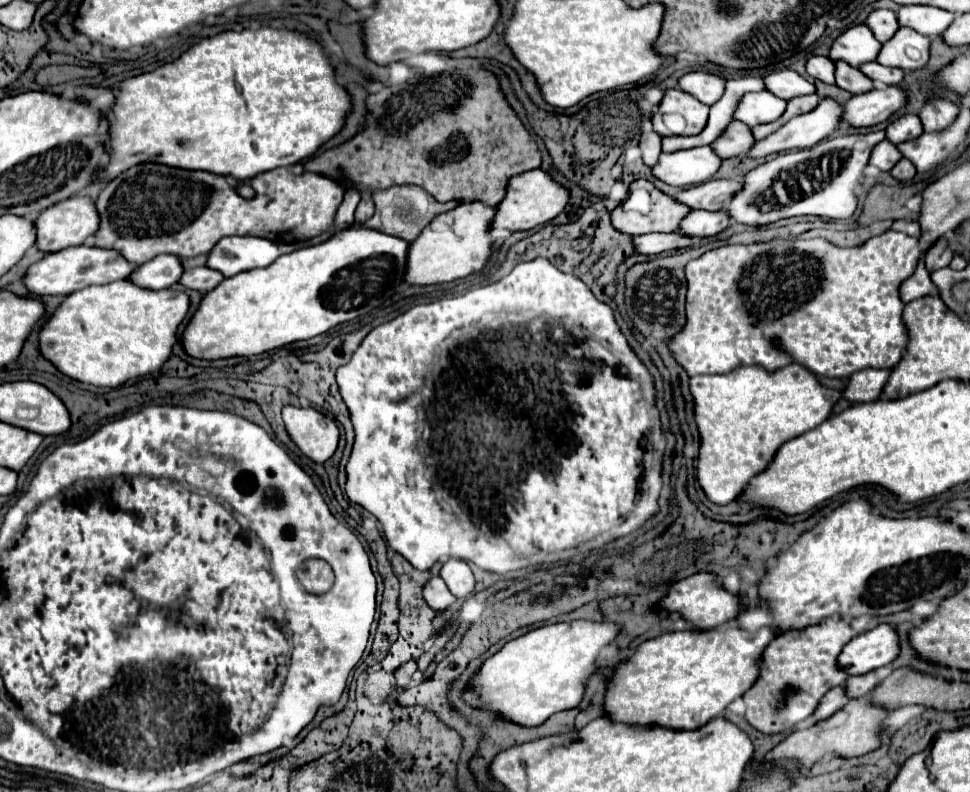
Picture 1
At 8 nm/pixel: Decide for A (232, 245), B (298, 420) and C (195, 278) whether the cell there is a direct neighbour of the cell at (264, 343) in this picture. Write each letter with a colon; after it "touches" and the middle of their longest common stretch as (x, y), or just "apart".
A: touches (281, 255)
B: apart
C: touches (216, 285)

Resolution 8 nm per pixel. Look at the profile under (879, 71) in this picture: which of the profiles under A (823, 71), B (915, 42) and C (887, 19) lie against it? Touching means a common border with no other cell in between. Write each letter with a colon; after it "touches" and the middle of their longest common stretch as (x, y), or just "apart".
A: apart
B: touches (890, 66)
C: apart

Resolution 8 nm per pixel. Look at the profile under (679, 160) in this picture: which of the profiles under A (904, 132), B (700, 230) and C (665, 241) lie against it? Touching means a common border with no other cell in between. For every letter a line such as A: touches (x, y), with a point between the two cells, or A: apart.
A: apart
B: apart
C: apart

